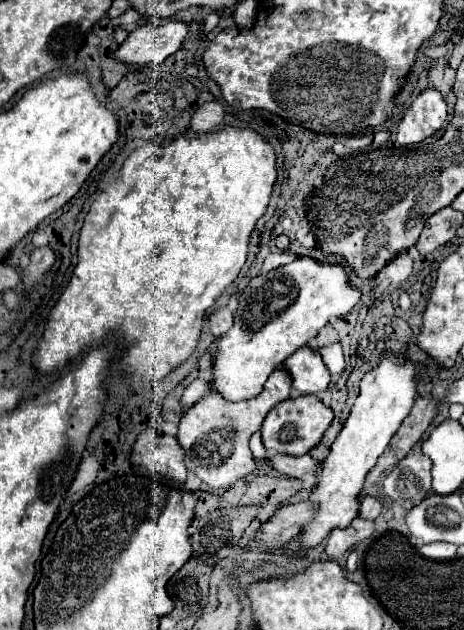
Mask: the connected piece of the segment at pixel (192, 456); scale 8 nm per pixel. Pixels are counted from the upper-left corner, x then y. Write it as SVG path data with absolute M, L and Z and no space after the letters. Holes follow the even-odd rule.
M277 369L267 379L263 393L249 401L229 403L215 397L215 393L207 393L199 403L195 403L181 417L177 441L185 451L185 467L193 475L197 475L205 485L213 489L229 489L241 477L249 475L255 469L255 459L249 451L251 433L261 429L265 415L281 401L291 397L291 379L283 369ZM231 435L231 437L229 437ZM223 437L223 439L221 439Z

